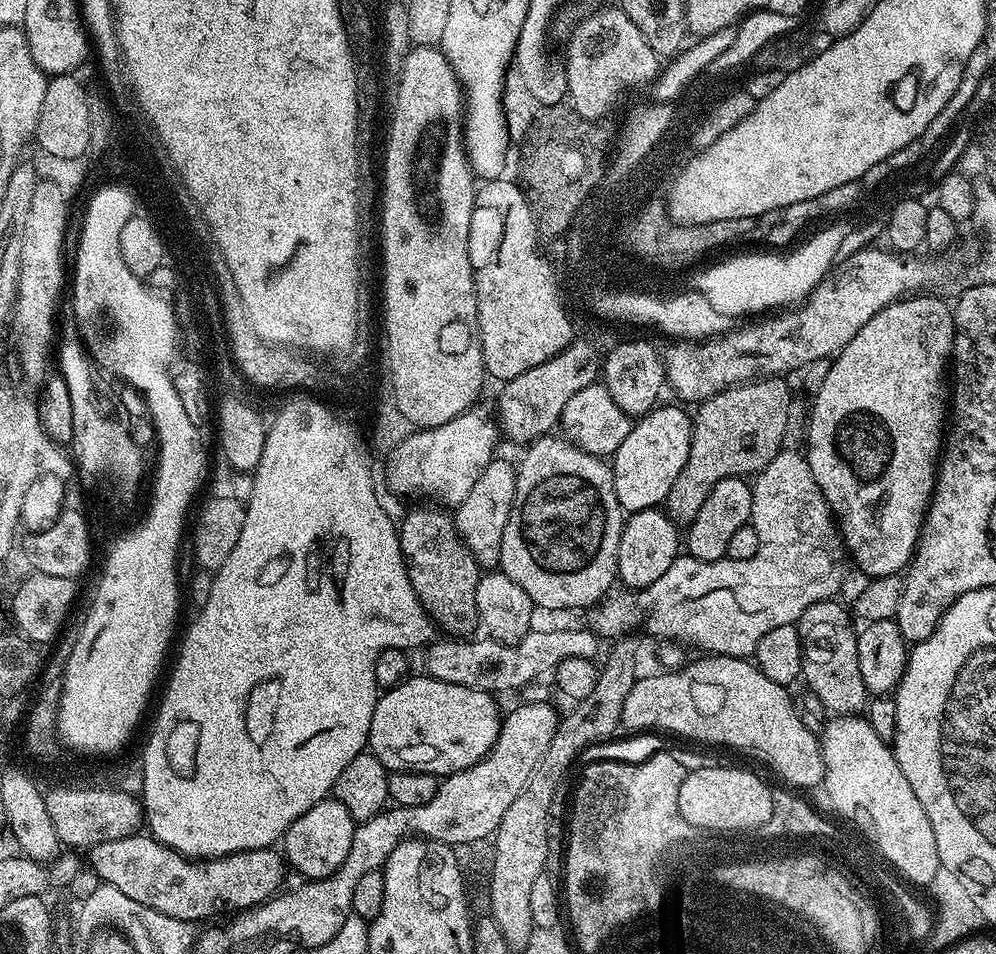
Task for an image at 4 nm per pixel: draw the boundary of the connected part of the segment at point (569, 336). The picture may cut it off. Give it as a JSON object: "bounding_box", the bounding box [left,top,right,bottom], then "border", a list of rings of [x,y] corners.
{"bounding_box":[468,178,574,382],"border":[[[488,178],[476,189],[476,205],[470,218],[470,238],[468,249],[472,270],[476,277],[476,301],[478,302],[478,326],[482,342],[484,370],[489,377],[499,382],[518,378],[534,366],[554,358],[572,343],[574,333],[572,324],[564,318],[556,318],[558,300],[555,295],[560,288],[556,285],[556,276],[552,273],[553,265],[543,251],[542,240],[538,235],[536,216],[528,197],[517,181],[504,181]]]}

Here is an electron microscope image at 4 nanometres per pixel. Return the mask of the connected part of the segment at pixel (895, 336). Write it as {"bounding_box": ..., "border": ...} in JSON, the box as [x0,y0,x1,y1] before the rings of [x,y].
{"bounding_box":[806,294,956,577],"border":[[[916,294],[911,298],[901,298],[894,304],[888,304],[829,363],[826,379],[815,392],[812,404],[812,417],[808,420],[808,452],[806,459],[814,474],[814,482],[822,490],[825,502],[832,509],[841,536],[844,538],[845,549],[856,559],[856,564],[865,572],[865,577],[894,576],[903,573],[912,562],[916,553],[916,542],[924,529],[924,515],[928,513],[928,505],[932,503],[932,491],[936,489],[936,473],[938,461],[942,455],[942,433],[946,428],[946,413],[949,411],[949,389],[944,388],[944,367],[949,367],[952,355],[952,344],[956,341],[956,327],[952,321],[952,308],[942,301],[935,300],[932,294]]]}

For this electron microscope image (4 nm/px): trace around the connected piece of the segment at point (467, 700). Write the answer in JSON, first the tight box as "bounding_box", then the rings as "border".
{"bounding_box":[368,674,502,778],"border":[[[427,674],[409,675],[394,687],[379,693],[374,718],[370,718],[368,748],[389,770],[428,772],[437,778],[452,776],[477,764],[494,746],[502,723],[502,711],[496,700],[497,697],[490,692],[454,686]]]}

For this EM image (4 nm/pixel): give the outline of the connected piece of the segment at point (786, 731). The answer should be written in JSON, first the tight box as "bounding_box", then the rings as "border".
{"bounding_box":[620,654,824,790],"border":[[[715,654],[701,655],[701,660],[696,660],[685,663],[683,667],[675,670],[660,670],[657,676],[644,676],[641,675],[637,679],[630,694],[627,694],[625,705],[622,706],[620,723],[626,729],[629,728],[632,732],[644,732],[647,728],[657,728],[660,732],[673,732],[676,736],[685,736],[688,740],[701,740],[704,744],[712,744],[708,746],[720,746],[716,744],[725,744],[728,748],[741,748],[744,752],[749,752],[752,756],[757,756],[760,760],[765,760],[782,779],[785,785],[791,786],[796,790],[804,790],[802,788],[812,788],[815,786],[823,785],[824,783],[824,759],[820,753],[820,742],[815,731],[808,729],[803,724],[803,718],[798,711],[797,705],[792,702],[792,696],[787,687],[782,684],[775,684],[770,682],[770,678],[766,678],[766,674],[762,674],[762,670],[757,668],[751,659],[741,658],[738,656],[718,656]]]}

